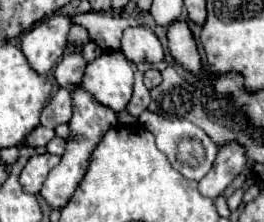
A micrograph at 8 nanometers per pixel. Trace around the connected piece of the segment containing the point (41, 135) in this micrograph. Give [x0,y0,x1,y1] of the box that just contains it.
[19,126,55,148]

